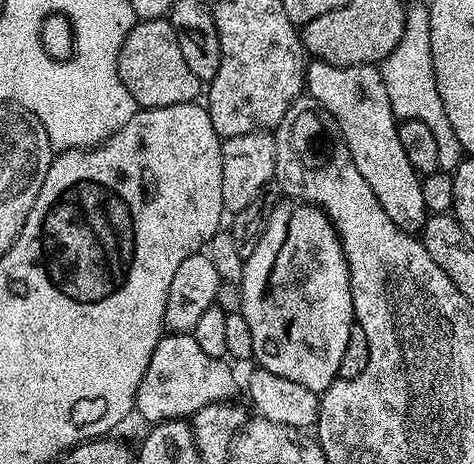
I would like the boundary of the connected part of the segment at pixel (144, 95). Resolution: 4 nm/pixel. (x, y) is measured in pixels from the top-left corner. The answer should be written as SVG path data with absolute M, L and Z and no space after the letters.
M166 18L141 20L132 27L120 51L118 74L140 108L191 104L202 92L202 82L190 74L190 66L186 66L186 58L182 58L178 47L178 34Z

